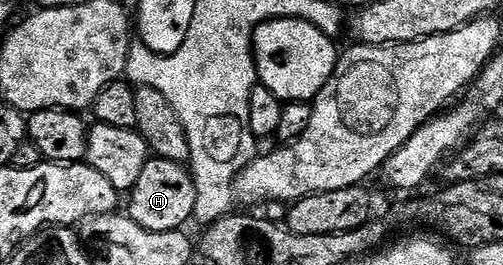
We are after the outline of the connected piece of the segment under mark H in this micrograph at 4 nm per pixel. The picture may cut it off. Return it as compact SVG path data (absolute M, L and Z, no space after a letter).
M150 156L139 175L139 183L128 194L127 216L147 231L184 230L185 224L193 221L195 211L195 183L193 174L180 161Z

